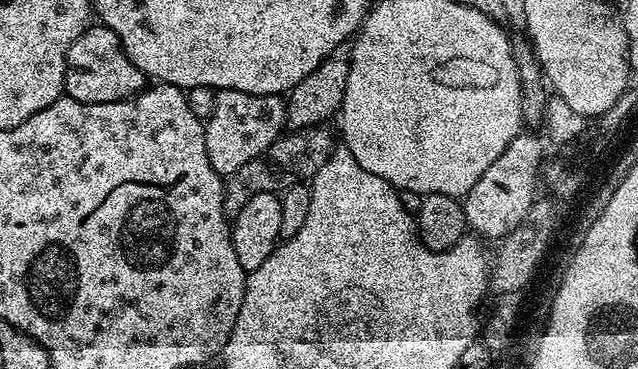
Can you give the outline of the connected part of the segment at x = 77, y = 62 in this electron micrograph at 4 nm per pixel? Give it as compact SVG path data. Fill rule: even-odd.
M90 24L67 52L65 94L83 104L107 104L132 98L146 89L145 73L127 56L119 36L104 24Z

